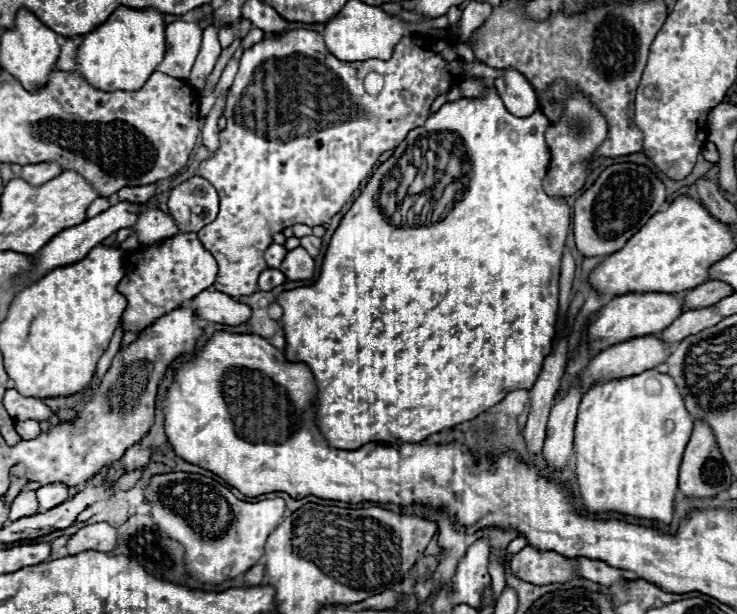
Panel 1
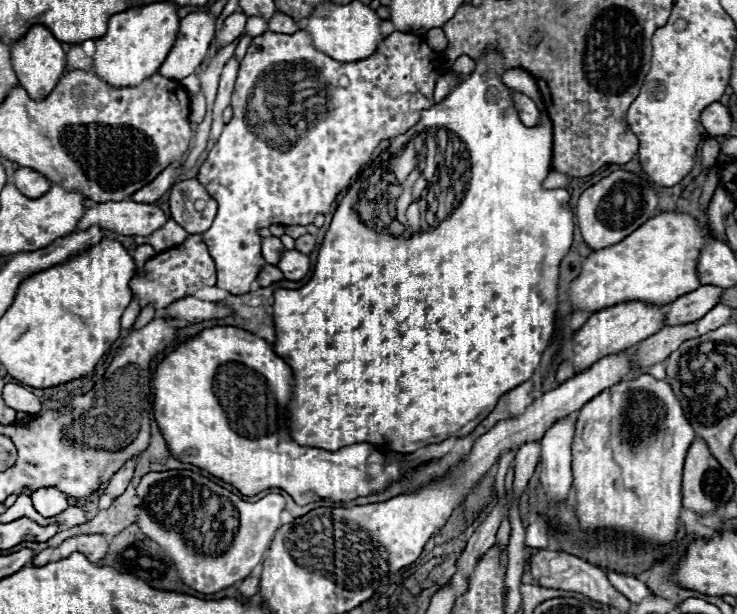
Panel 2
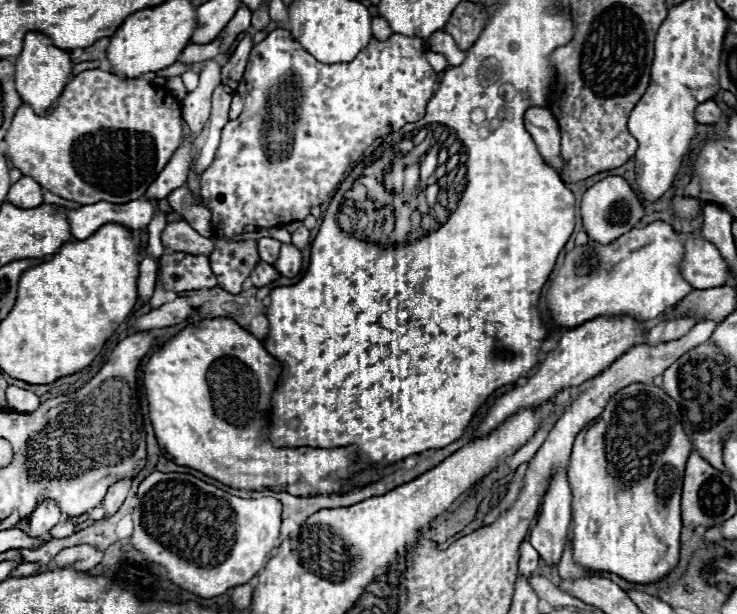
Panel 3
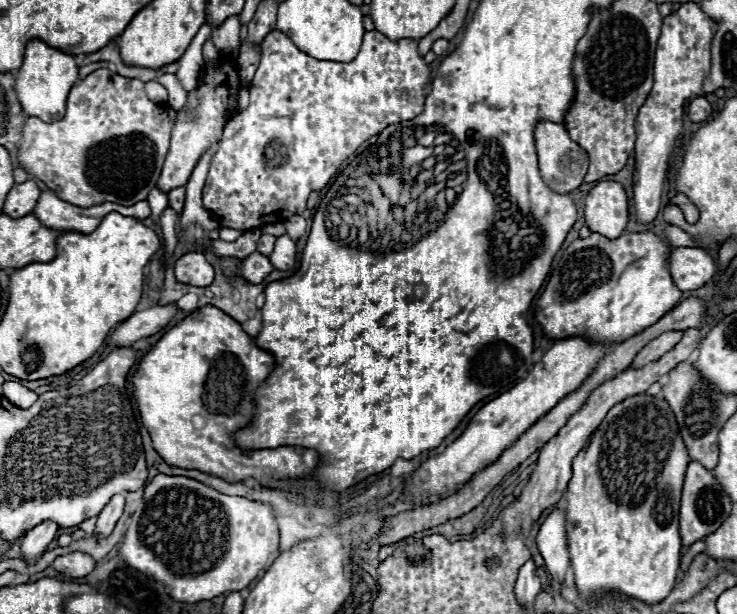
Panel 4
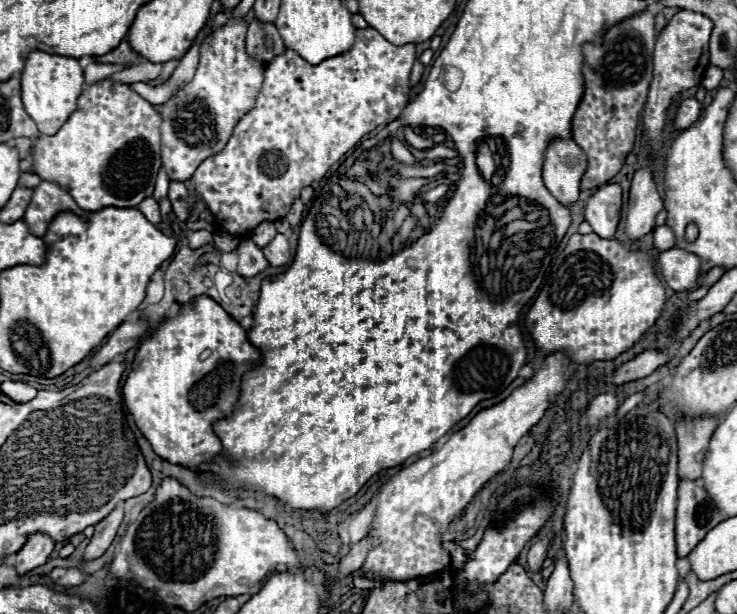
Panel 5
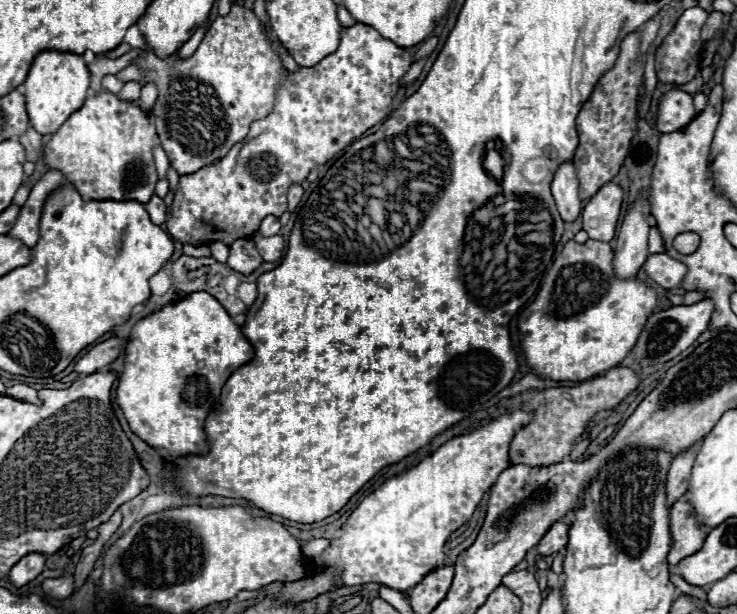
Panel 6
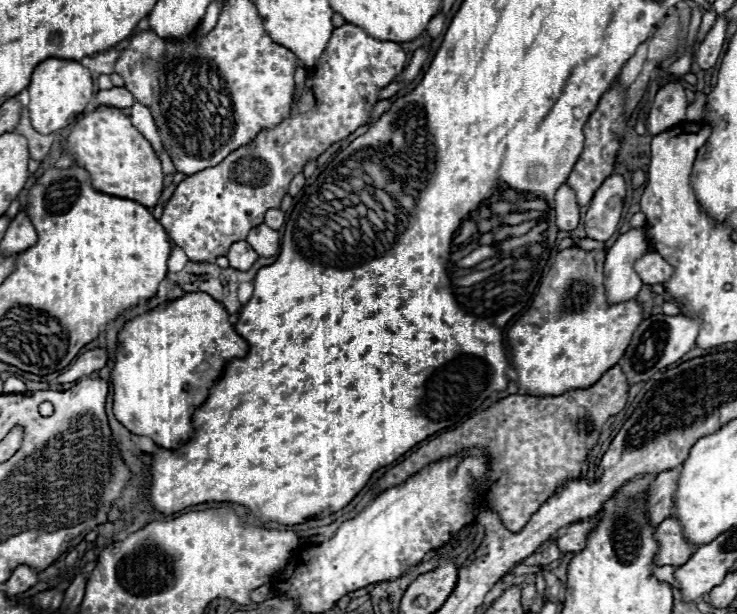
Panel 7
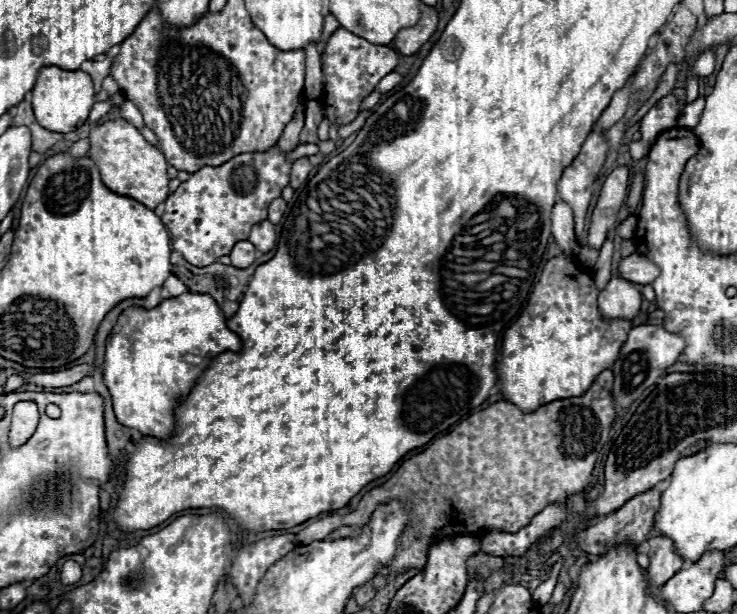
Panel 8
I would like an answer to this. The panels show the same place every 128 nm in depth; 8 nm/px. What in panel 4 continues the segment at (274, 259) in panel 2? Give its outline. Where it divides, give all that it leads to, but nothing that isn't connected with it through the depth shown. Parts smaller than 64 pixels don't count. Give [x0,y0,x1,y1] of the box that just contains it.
[258,234,276,256]

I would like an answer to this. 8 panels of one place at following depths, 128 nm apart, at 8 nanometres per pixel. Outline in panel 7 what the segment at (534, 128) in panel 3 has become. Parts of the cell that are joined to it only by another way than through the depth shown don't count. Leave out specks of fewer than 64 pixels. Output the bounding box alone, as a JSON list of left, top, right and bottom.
[556,184,578,232]

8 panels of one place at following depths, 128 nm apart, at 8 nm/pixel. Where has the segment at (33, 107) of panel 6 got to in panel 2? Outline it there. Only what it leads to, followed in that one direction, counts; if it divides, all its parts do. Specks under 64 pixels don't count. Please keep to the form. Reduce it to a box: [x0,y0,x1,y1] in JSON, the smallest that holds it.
[10,26,66,100]

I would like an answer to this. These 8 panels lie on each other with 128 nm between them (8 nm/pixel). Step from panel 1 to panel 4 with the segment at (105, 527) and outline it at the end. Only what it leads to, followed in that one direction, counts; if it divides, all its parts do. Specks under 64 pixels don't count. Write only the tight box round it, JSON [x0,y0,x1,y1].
[54,552,96,578]

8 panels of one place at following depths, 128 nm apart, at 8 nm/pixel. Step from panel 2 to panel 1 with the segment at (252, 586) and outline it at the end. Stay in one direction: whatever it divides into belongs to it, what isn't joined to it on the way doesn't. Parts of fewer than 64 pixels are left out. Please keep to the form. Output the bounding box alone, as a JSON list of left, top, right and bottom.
[244,558,264,586]

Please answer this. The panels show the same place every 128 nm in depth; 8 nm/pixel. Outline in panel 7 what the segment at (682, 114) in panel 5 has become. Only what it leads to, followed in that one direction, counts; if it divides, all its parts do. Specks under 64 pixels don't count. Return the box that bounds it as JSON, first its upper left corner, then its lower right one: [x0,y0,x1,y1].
[646,82,688,136]

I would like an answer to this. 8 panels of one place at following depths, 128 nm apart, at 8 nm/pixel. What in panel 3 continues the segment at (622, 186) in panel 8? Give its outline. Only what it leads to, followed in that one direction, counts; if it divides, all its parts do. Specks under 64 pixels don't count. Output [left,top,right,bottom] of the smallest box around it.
[580,176,644,244]

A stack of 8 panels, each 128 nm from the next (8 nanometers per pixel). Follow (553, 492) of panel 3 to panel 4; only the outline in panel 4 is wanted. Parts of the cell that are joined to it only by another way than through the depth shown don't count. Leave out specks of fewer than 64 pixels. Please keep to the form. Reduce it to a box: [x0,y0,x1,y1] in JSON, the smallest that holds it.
[536,504,568,584]

